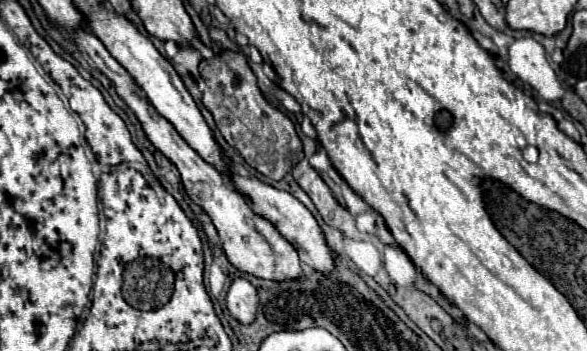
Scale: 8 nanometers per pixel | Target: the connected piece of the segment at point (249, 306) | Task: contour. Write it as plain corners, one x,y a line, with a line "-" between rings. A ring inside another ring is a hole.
235,279
227,291
227,309
243,325
251,325
257,317
257,291
247,279

